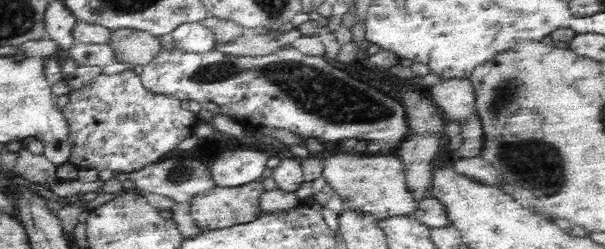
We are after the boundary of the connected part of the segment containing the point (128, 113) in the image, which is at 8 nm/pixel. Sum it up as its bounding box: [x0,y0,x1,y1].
[61,69,198,173]

